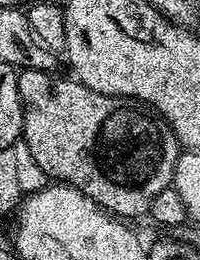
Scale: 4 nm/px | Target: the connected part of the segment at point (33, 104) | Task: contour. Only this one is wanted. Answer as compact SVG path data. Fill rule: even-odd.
M22 68L18 70L18 83L24 112L21 139L46 178L76 188L102 209L123 220L149 215L152 200L172 185L180 153L178 138L162 116L154 113L145 102L92 92L92 88L77 78L61 78L58 72Z

